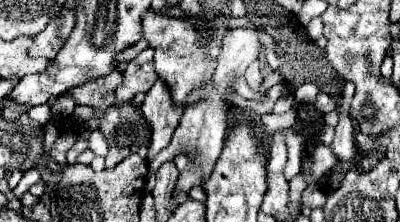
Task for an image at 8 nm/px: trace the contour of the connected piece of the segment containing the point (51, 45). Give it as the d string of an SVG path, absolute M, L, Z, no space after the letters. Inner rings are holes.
M59 17L51 21L37 37L33 37L33 45L29 47L31 57L43 57L43 59L53 59L57 51L63 47L63 39L57 37L59 31Z

